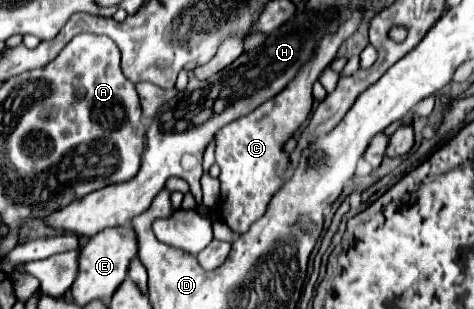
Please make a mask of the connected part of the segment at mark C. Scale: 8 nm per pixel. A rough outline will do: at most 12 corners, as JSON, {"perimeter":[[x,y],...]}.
{"perimeter":[[354,16],[274,100],[214,138],[218,218],[244,234],[284,186],[286,140]]}

